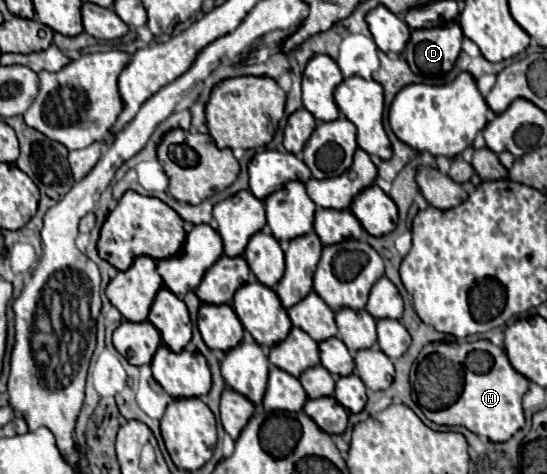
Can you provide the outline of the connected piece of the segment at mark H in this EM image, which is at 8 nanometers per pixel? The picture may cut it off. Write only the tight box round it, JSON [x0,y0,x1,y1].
[423,340,530,442]

